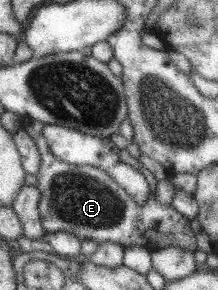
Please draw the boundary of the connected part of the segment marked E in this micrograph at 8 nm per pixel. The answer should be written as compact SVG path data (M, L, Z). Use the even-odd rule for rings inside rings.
M22 118L19 126L35 143L39 151L39 171L37 171L36 186L40 190L38 211L45 232L74 234L80 241L96 240L112 242L123 248L140 246L155 248L155 240L164 234L173 236L173 246L193 251L195 246L194 233L186 226L187 218L181 216L171 204L161 204L154 196L156 180L151 172L142 165L140 174L149 185L149 194L142 205L137 204L107 173L95 167L86 165L73 166L61 162L53 156L42 135L43 122Z

